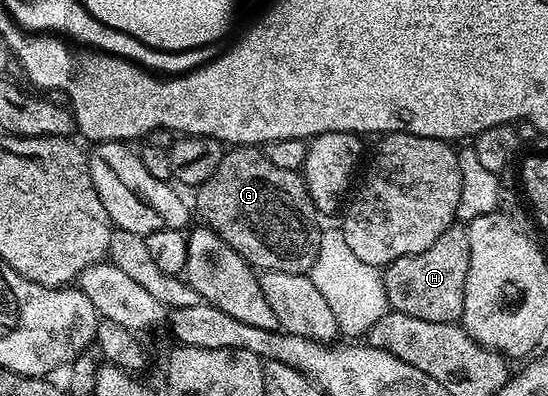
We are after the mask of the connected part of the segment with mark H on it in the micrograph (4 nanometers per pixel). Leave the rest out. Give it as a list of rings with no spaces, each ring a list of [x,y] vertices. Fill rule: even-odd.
[[[454,223],[426,251],[418,255],[406,255],[383,266],[382,276],[386,287],[386,299],[397,313],[414,315],[414,319],[426,319],[430,323],[456,323],[464,310],[464,284],[470,263],[470,239],[463,224]]]

